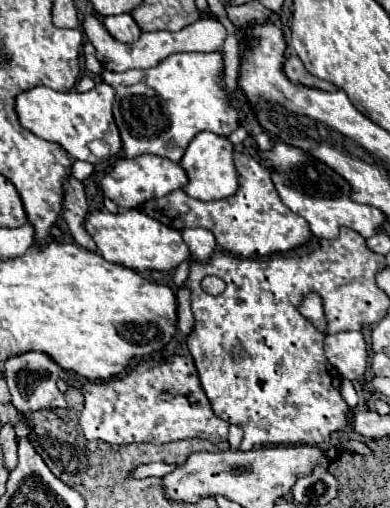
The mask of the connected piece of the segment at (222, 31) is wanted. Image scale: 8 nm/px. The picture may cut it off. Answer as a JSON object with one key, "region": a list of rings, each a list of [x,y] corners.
{"region":[[[86,16],[84,30],[86,30],[88,40],[96,48],[96,58],[100,60],[100,64],[106,70],[112,70],[112,72],[126,72],[132,68],[152,68],[160,60],[164,60],[176,52],[222,52],[222,44],[226,40],[226,28],[218,20],[212,20],[210,16],[202,16],[200,20],[196,20],[194,24],[182,28],[178,32],[166,32],[166,30],[142,32],[138,42],[134,42],[134,44],[122,44],[122,42],[114,40],[96,16]]]}

